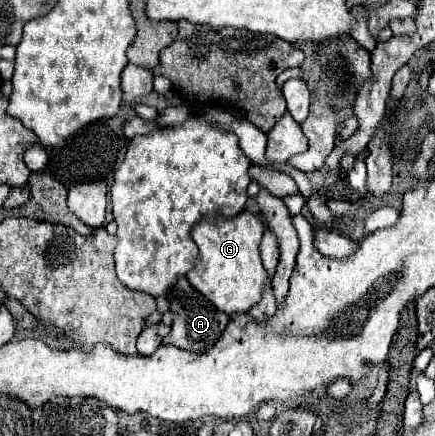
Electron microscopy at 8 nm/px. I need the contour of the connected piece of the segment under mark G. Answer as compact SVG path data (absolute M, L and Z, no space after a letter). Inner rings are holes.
M242 211L230 219L206 219L196 223L192 229L192 239L198 245L198 259L186 277L196 291L200 291L226 315L246 313L246 309L254 307L254 303L262 297L262 285L266 283L266 271L258 255L262 233L262 221L248 211Z

